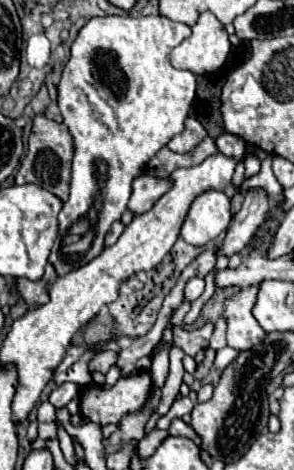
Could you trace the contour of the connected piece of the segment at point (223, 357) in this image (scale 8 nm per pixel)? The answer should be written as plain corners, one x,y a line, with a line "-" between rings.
226,346
225,348
217,351
214,368
216,370
223,370
228,364
235,361
238,356
238,350

